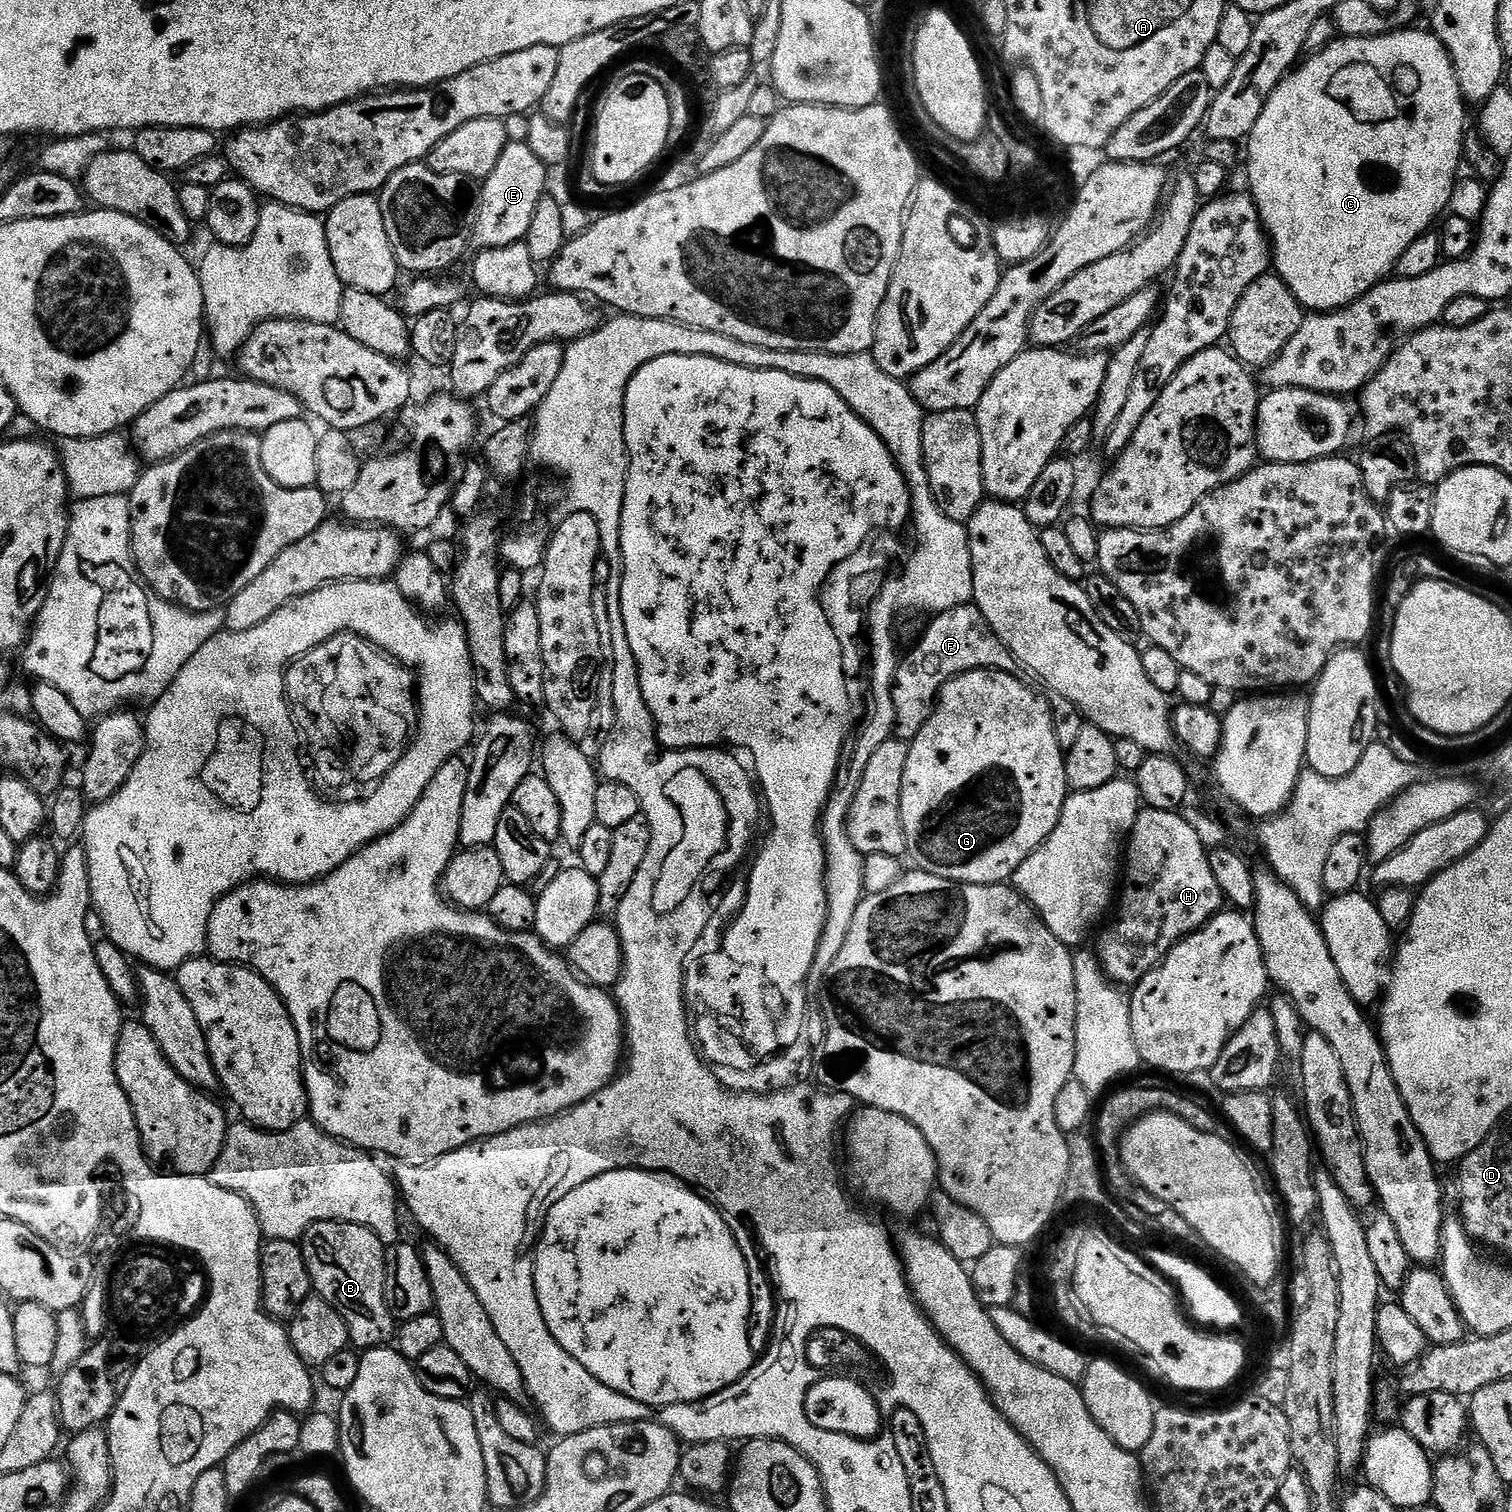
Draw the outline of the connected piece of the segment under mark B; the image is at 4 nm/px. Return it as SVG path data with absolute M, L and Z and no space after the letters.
M327 1220L308 1227L302 1237L302 1247L315 1295L330 1302L330 1306L334 1306L334 1310L338 1310L338 1314L342 1314L348 1327L349 1341L360 1350L391 1345L396 1335L398 1321L392 1315L392 1311L388 1309L384 1293L385 1244L369 1228L363 1228L357 1224L347 1224L341 1220Z

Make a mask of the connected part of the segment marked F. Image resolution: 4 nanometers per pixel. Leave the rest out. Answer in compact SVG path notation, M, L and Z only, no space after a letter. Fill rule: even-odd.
M975 603L963 604L945 612L937 612L931 617L928 629L913 646L912 652L903 653L896 665L896 679L892 682L892 701L896 711L894 736L897 740L911 741L926 726L932 716L930 703L939 697L941 688L949 684L955 676L973 672L979 668L1001 667L1000 660L1008 660L1008 647L994 634L990 622L976 608Z

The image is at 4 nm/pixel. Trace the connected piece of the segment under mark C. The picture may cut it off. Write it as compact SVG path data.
M1408 26L1403 30L1389 30L1382 36L1375 36L1374 38L1350 38L1349 36L1337 38L1332 41L1330 46L1326 46L1320 52L1313 52L1297 67L1295 70L1288 73L1287 76L1281 80L1280 85L1274 90L1274 94L1270 94L1270 98L1266 102L1266 106L1262 110L1262 114L1258 118L1258 122L1254 122L1254 130L1249 134L1246 141L1246 164L1248 160L1248 184L1250 195L1253 202L1258 206L1260 211L1260 221L1264 224L1264 231L1268 233L1268 239L1272 245L1274 253L1274 272L1280 279L1286 282L1286 286L1294 294L1294 298L1298 298L1298 302L1312 314L1319 314L1322 312L1333 312L1339 308L1345 308L1348 304L1353 304L1358 298L1372 289L1375 284L1379 284L1391 277L1396 271L1396 263L1398 258L1402 258L1402 254L1406 254L1406 250L1419 236L1424 235L1429 231L1445 215L1448 203L1452 197L1452 187L1455 186L1458 179L1456 171L1460 168L1460 160L1462 164L1462 157L1466 152L1466 135L1464 136L1464 107L1466 101L1462 90L1458 86L1458 74L1454 74L1454 66L1450 54L1446 50L1446 46L1442 43L1436 35L1430 30L1424 32L1415 32L1415 27Z

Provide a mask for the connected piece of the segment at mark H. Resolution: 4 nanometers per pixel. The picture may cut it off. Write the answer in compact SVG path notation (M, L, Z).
M1145 807L1138 814L1138 818L1132 827L1132 835L1126 841L1126 863L1122 868L1122 887L1118 892L1118 907L1115 909L1114 915L1111 917L1112 925L1105 930L1100 936L1100 941L1094 947L1094 955L1100 961L1100 967L1104 969L1109 980L1117 986L1134 986L1146 974L1150 974L1150 970L1154 970L1166 958L1166 954L1180 940L1186 939L1190 934L1194 934L1205 924L1213 920L1220 912L1225 911L1226 901L1222 890L1218 890L1218 882L1214 879L1214 870L1210 870L1210 862L1208 861L1209 849L1198 838L1198 834L1194 830L1194 826L1190 826L1190 822L1181 815L1180 812L1167 812L1166 810L1154 810Z

